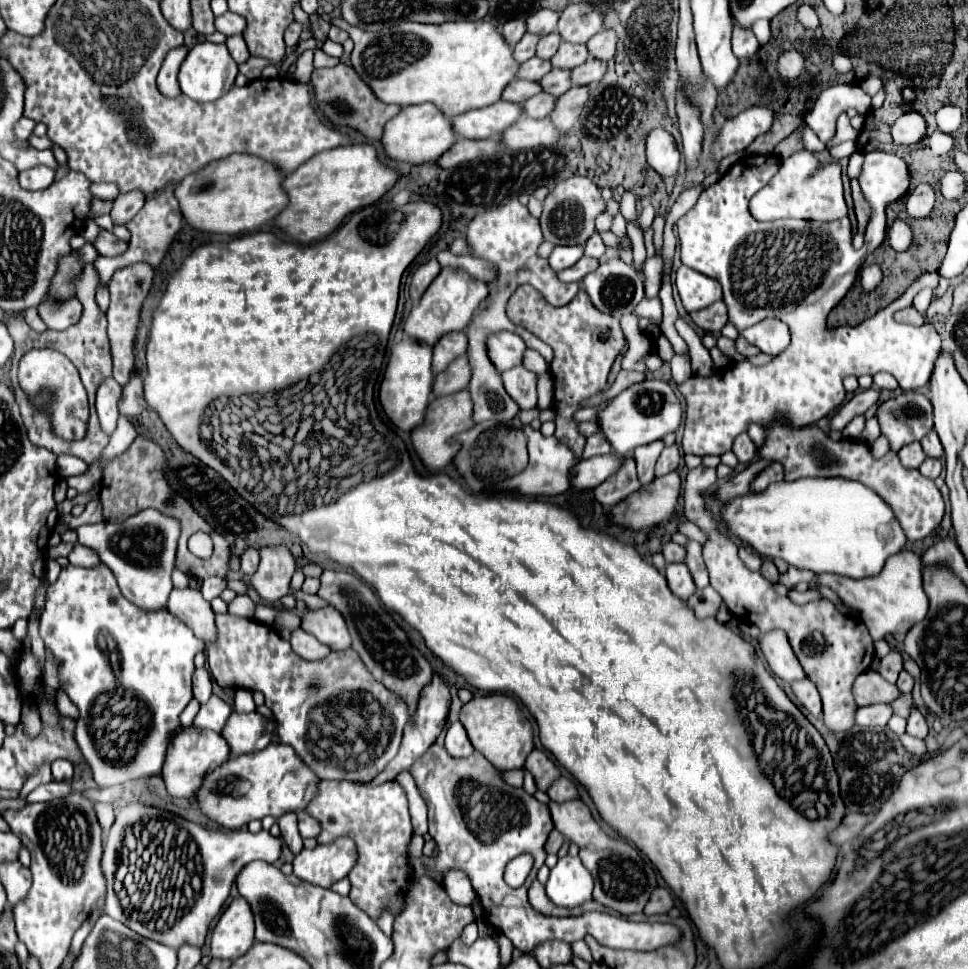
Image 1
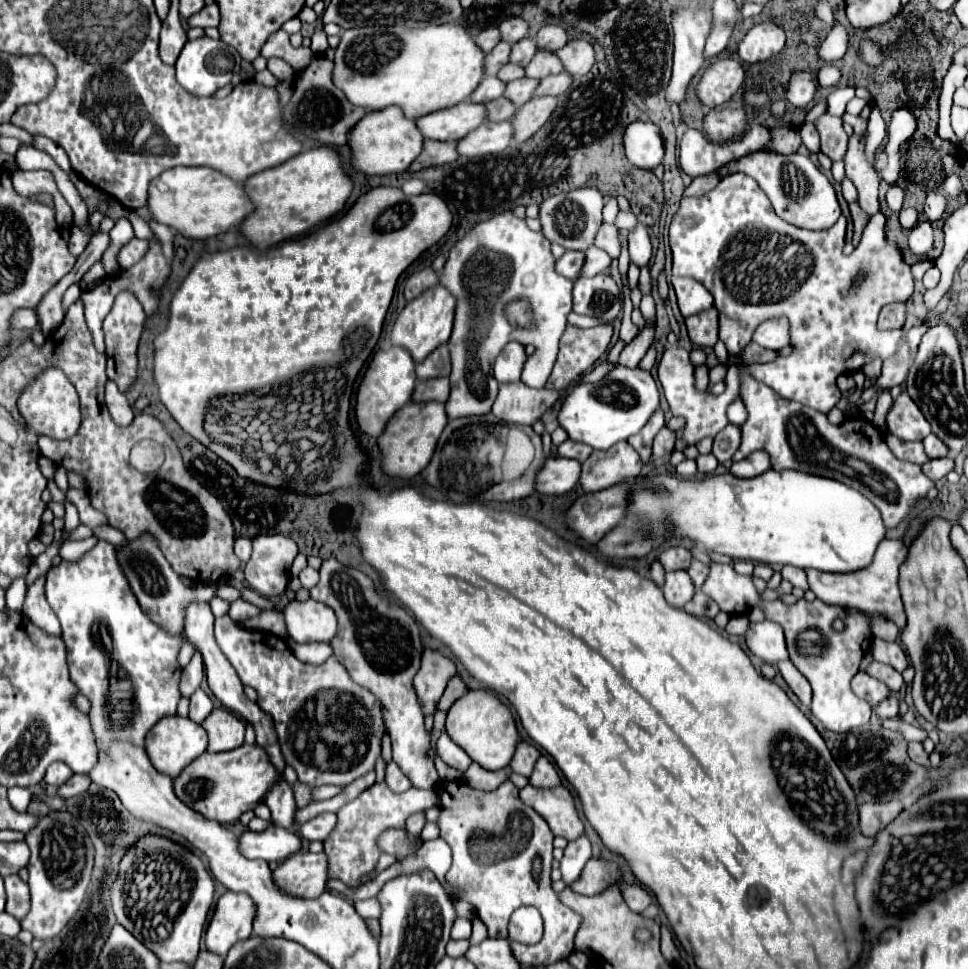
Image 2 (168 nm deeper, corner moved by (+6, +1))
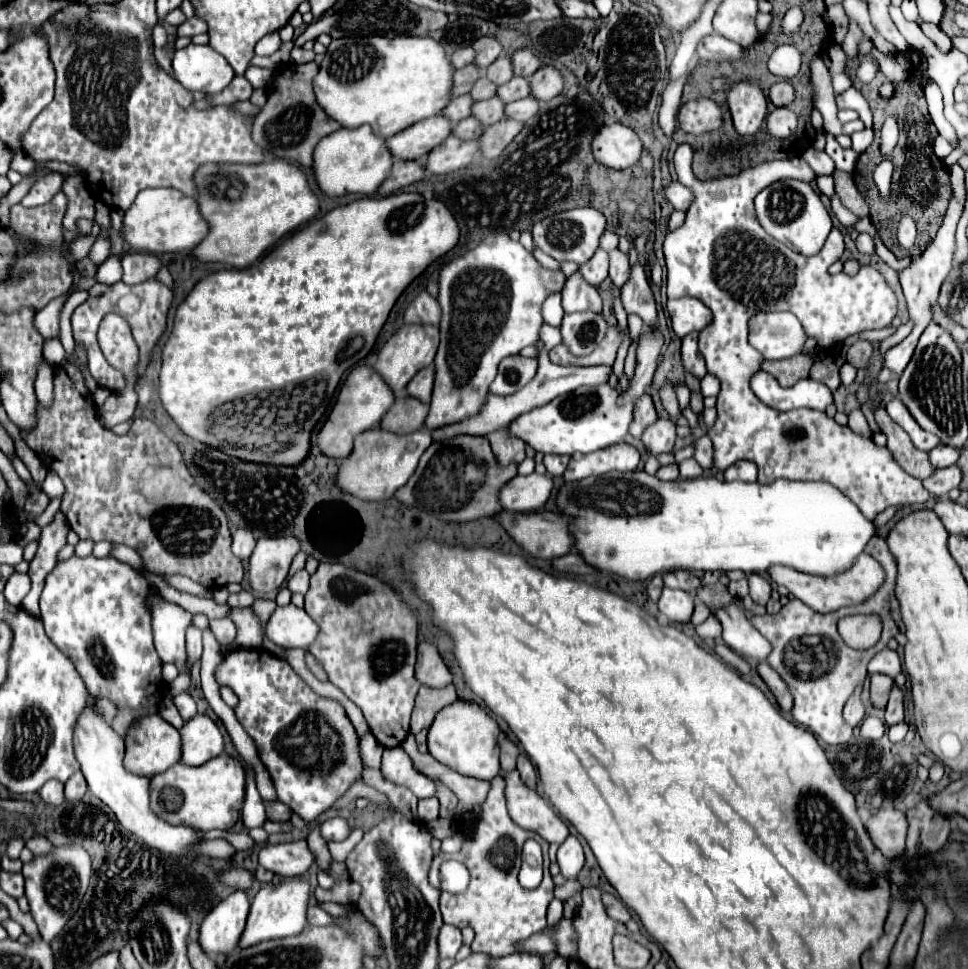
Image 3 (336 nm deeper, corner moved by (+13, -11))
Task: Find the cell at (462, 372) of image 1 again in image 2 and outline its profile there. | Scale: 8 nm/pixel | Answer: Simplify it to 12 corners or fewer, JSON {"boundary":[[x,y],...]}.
{"boundary":[[449,377],[417,381],[413,401],[447,401]]}

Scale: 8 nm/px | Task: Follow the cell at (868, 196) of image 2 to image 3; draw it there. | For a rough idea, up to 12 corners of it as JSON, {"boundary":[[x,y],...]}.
{"boundary":[[860,233],[856,247],[860,253],[874,255],[874,239]]}

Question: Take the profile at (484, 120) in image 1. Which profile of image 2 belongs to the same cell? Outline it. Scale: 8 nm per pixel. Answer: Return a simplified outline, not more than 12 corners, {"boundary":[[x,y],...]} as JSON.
{"boundary":[[465,101],[417,119],[421,133],[457,141],[487,121],[483,103]]}

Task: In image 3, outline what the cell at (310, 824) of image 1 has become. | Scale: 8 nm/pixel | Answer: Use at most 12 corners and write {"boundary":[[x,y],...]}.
{"boundary":[[344,817],[322,823],[320,833],[326,841],[344,841],[350,825]]}

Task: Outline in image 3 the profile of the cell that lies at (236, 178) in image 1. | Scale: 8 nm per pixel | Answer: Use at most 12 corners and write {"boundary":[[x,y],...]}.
{"boundary":[[144,189],[120,237],[140,253],[192,251],[208,225],[194,197]]}

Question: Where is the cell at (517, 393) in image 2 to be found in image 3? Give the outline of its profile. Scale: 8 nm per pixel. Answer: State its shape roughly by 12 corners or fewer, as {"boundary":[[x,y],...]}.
{"boundary":[[506,429],[490,433],[488,441],[500,467],[518,465],[526,445]]}

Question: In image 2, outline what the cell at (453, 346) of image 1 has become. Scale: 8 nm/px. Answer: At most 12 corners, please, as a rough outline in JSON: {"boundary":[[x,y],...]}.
{"boundary":[[447,345],[437,347],[417,363],[417,379],[433,379],[451,373]]}

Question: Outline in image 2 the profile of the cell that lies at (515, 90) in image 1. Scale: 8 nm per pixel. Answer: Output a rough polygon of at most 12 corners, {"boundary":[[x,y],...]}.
{"boundary":[[485,77],[471,95],[473,103],[493,101],[505,93],[507,83]]}

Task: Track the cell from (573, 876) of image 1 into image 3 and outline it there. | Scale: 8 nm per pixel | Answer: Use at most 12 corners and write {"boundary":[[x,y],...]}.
{"boundary":[[574,835],[558,847],[564,877],[576,879],[584,851]]}

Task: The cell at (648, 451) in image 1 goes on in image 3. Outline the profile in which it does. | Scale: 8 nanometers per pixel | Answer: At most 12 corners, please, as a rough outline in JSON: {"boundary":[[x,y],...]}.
{"boundary":[[648,393],[634,401],[630,435],[640,439],[654,423],[656,409]]}

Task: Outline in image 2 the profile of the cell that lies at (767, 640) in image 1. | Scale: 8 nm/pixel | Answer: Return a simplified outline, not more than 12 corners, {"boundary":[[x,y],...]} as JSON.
{"boundary":[[773,621],[751,623],[747,647],[777,667],[789,659],[783,629]]}

